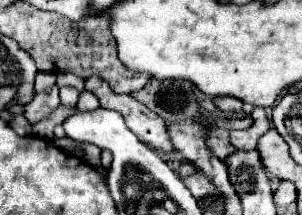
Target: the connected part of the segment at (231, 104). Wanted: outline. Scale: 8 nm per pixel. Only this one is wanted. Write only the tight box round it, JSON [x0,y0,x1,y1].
[213,96,243,112]

